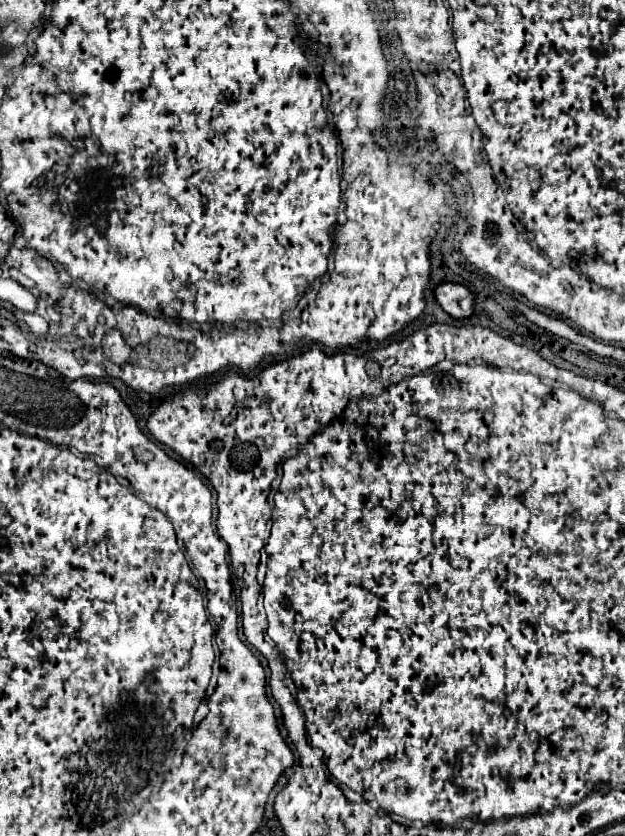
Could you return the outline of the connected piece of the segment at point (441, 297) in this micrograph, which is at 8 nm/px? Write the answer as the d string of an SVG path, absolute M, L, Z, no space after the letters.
M443 283L435 289L437 303L453 319L469 319L475 313L475 295L459 283Z

